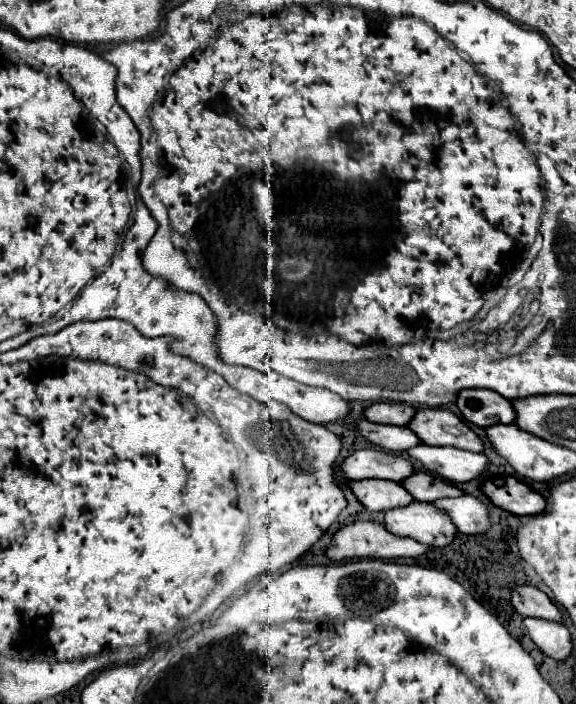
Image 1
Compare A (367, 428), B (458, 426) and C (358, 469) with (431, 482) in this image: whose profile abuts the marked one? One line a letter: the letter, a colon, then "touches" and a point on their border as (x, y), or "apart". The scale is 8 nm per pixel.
A: apart
B: apart
C: touches (406, 477)

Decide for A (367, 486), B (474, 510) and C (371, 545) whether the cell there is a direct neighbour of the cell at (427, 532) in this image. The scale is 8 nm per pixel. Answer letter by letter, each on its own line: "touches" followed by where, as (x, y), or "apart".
A: touches (399, 507)
B: touches (446, 515)
C: touches (405, 536)

